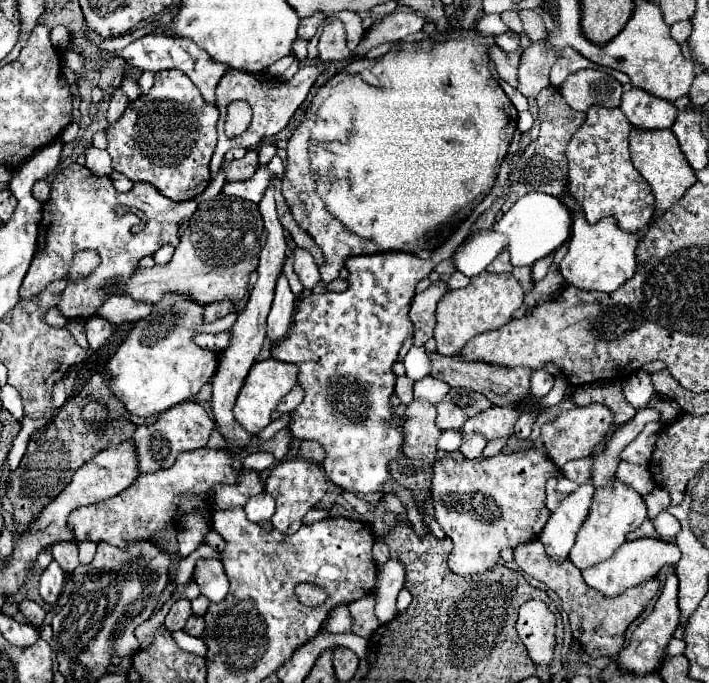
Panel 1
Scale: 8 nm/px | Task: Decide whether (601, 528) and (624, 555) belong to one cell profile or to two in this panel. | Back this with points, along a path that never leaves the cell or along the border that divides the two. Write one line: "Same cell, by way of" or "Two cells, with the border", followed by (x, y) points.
Two cells, with the border (582, 571), (610, 558), (615, 553), (615, 550), (627, 540)

